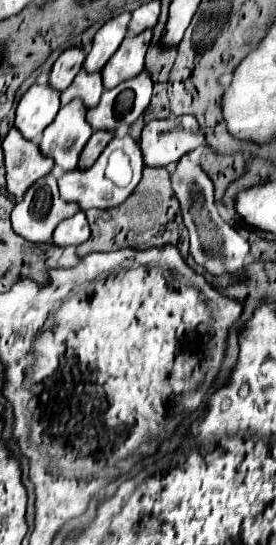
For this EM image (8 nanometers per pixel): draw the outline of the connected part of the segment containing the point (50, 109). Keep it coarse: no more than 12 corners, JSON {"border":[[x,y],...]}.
{"border":[[32,85],[16,107],[16,129],[40,141],[60,99],[52,87]]}

